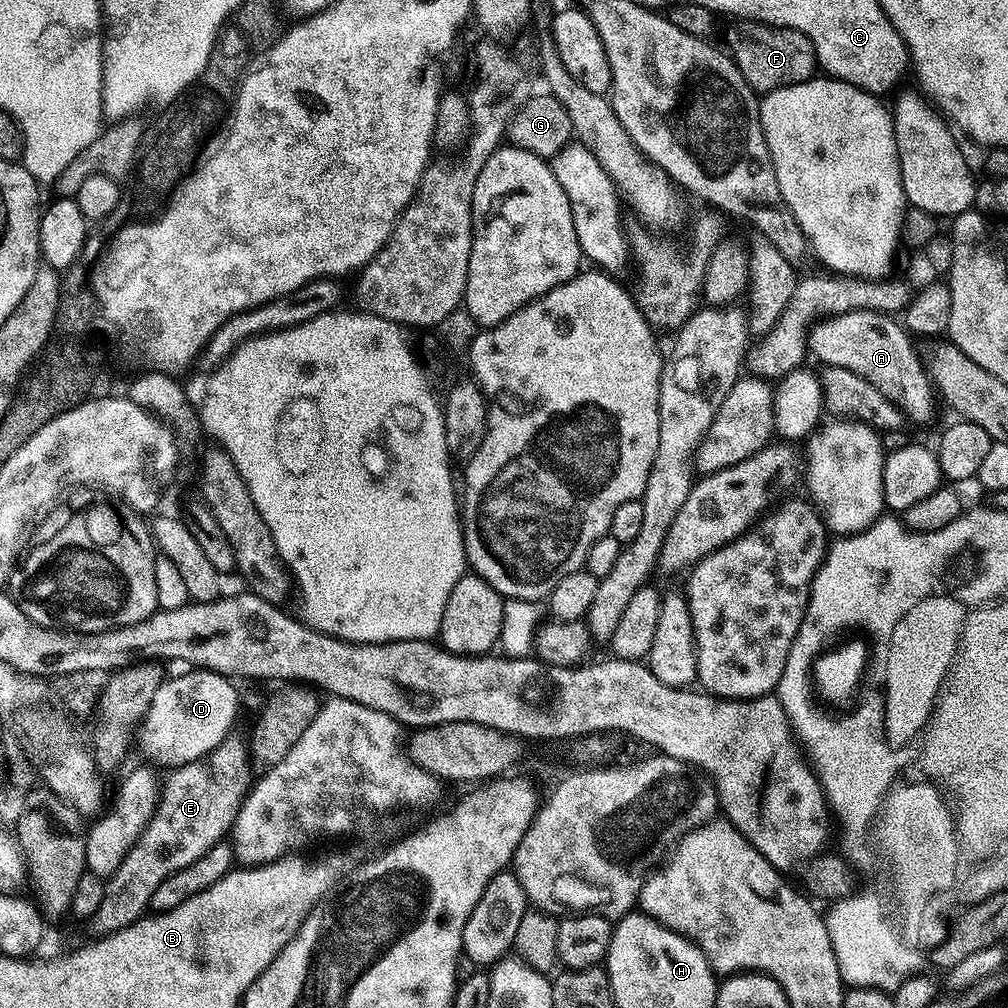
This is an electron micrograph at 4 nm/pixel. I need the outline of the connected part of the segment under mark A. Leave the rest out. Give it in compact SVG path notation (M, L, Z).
M847 312L841 316L829 316L817 323L808 336L808 350L817 356L824 366L842 366L870 382L874 390L878 390L887 400L894 402L894 406L904 413L905 421L916 424L928 424L936 412L938 396L932 382L928 378L928 371L924 369L921 353L912 346L912 339L899 323L896 324L891 315L882 312Z

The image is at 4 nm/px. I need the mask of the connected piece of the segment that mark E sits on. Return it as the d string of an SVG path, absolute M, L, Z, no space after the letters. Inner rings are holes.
M229 734L223 742L203 760L195 760L189 764L184 764L180 768L171 769L167 773L168 781L163 781L160 790L160 801L156 803L154 814L150 818L148 825L142 830L138 842L122 858L122 866L105 883L104 893L102 894L102 906L98 906L95 915L92 916L90 927L96 934L107 934L117 932L126 926L130 926L135 920L149 911L152 895L158 886L170 874L190 866L198 858L202 858L214 845L221 843L231 833L232 823L236 821L240 807L248 797L249 791L254 783L252 776L252 764L250 759L250 748L247 743L240 741L236 734Z

